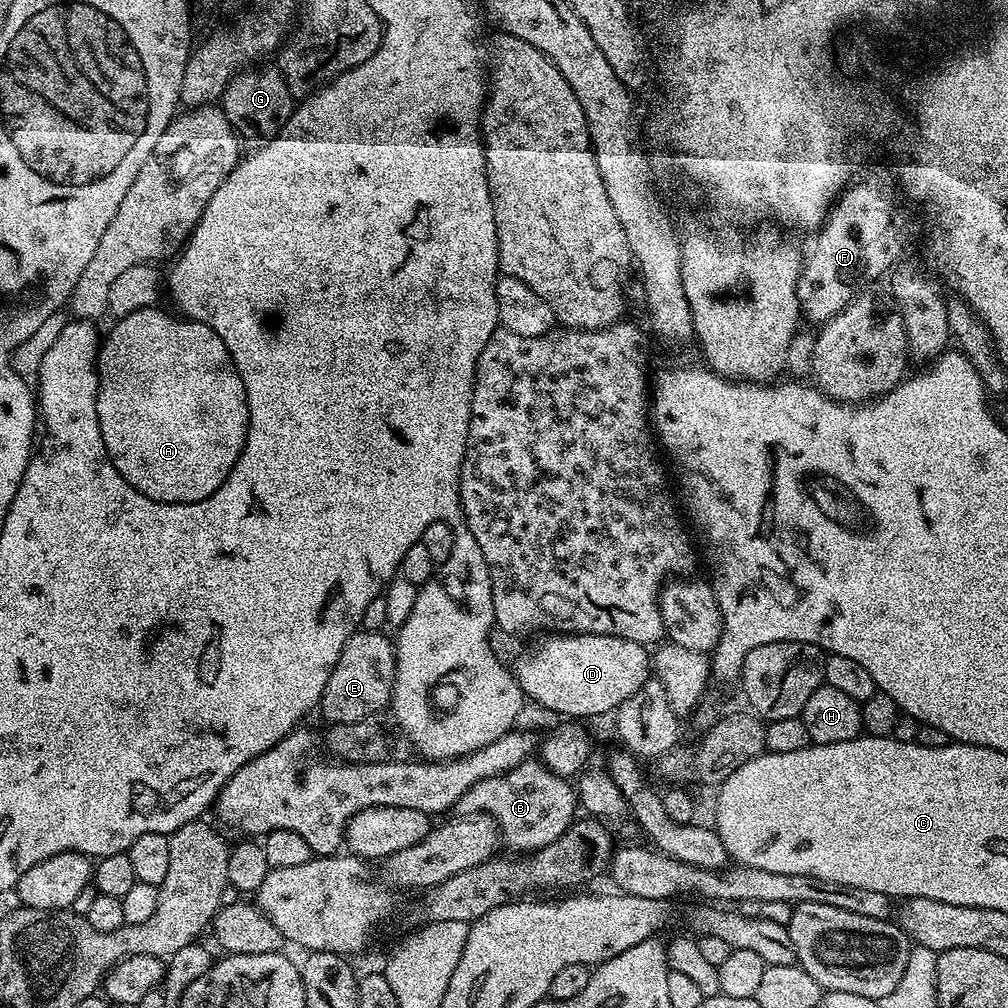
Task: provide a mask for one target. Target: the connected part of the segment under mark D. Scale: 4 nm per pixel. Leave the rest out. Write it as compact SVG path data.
M554 634L544 638L533 652L524 652L520 661L514 664L514 675L524 691L525 697L544 708L561 712L564 718L584 718L580 716L600 716L603 712L615 713L630 694L634 694L650 678L650 652L630 638L617 636L578 636L575 634Z

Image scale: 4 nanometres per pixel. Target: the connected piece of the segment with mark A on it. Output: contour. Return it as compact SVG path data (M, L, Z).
M153 306L117 319L97 356L99 429L116 470L143 496L160 504L193 504L209 497L239 463L248 439L245 384L226 344L204 323L176 320Z

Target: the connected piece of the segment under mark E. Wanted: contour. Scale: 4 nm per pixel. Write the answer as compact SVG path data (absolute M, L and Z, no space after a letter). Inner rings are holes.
M357 630L342 646L342 654L326 682L326 690L322 694L318 705L318 712L328 719L329 725L340 723L361 722L363 719L370 719L380 714L380 711L387 709L392 703L392 687L396 677L396 649L393 641L385 637L385 633L367 632Z

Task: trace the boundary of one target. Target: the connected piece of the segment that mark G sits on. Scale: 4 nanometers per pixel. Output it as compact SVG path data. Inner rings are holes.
M264 68L258 69L257 72L248 71L252 70L241 71L232 77L227 90L224 91L222 107L226 118L230 122L230 126L235 130L241 141L248 142L248 140L256 140L255 142L267 142L279 134L282 126L286 126L286 122L290 118L294 107L294 98L289 94L286 82L279 71L272 70L272 72L267 72Z

